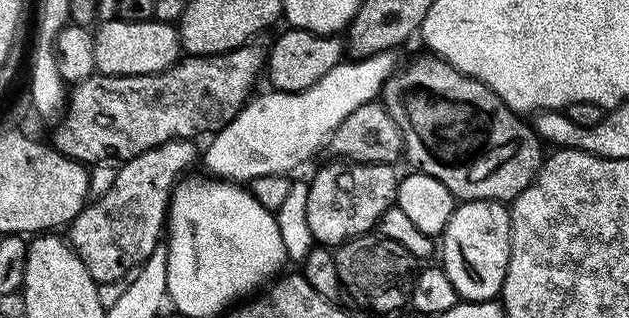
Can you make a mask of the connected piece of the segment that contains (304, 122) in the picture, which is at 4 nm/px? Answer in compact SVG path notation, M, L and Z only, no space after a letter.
M389 51L361 59L346 59L304 91L269 91L247 100L239 113L209 138L210 146L204 149L206 169L210 172L207 174L235 183L249 183L266 175L293 174L297 165L304 164L321 145L323 148L329 142L336 127L340 127L356 107L381 94L383 85L391 80L394 56Z

